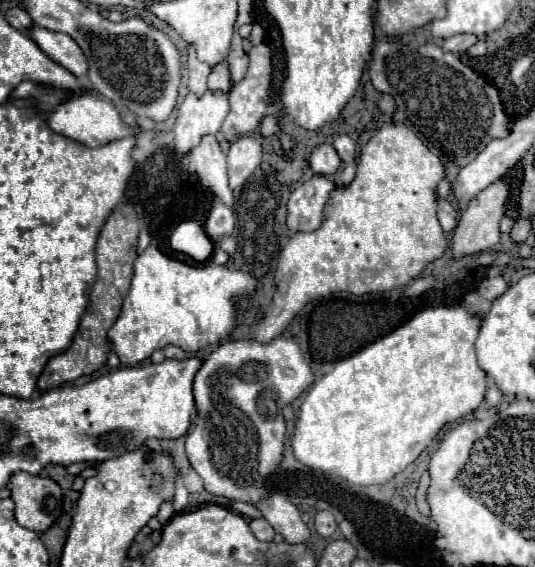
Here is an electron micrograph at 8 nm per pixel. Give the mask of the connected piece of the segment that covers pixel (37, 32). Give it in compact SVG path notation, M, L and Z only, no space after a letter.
M30 26L28 36L38 44L38 48L52 58L56 64L64 66L68 72L72 72L76 78L84 78L88 74L86 58L80 50L80 46L62 32L52 32L42 26Z

